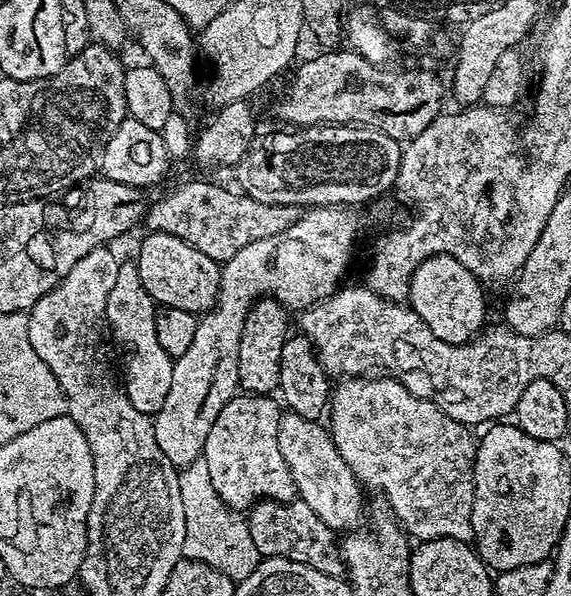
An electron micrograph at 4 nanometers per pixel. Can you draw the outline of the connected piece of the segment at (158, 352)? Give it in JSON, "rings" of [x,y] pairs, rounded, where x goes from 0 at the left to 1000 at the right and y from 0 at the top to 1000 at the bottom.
{"rings":[[[217,435],[205,453],[205,473],[198,473],[198,487],[191,487],[191,507],[184,507],[184,544],[193,569],[194,564],[201,569],[201,577],[215,596],[212,644],[226,674],[233,674],[240,688],[261,700],[270,700],[282,688],[289,661],[296,661],[296,648],[303,641],[306,612],[301,597],[282,587],[282,577],[275,574],[273,529],[275,512],[250,485],[242,441],[235,435]]]}

